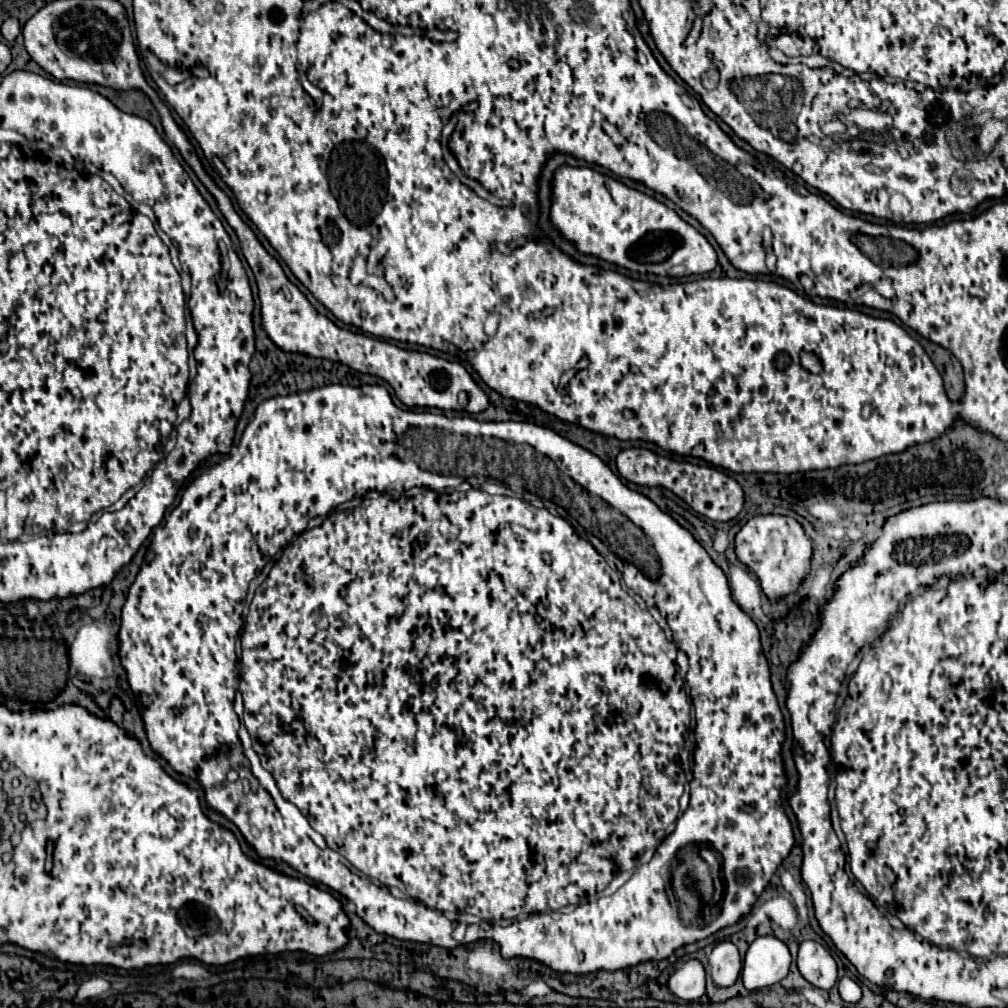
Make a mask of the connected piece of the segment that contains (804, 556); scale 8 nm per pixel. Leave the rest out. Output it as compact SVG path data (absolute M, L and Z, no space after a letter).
M781 514L753 516L735 534L735 554L737 560L743 562L757 576L765 596L771 602L777 602L797 592L799 584L807 578L811 570L813 542L805 534L803 526L791 516L781 516Z

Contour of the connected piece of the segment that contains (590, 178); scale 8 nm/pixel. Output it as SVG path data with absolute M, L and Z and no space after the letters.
M563 166L555 172L551 220L557 226L557 230L567 240L571 240L583 254L603 258L633 272L643 272L643 274L649 272L659 276L671 276L671 274L689 276L689 274L711 272L717 266L717 254L713 246L707 242L707 238L699 234L693 226L689 226L685 220L681 220L671 208L593 168Z

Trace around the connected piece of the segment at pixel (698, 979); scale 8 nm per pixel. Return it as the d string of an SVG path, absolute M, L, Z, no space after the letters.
M687 960L675 968L667 982L669 990L685 1000L695 1002L705 994L705 968L699 960Z

